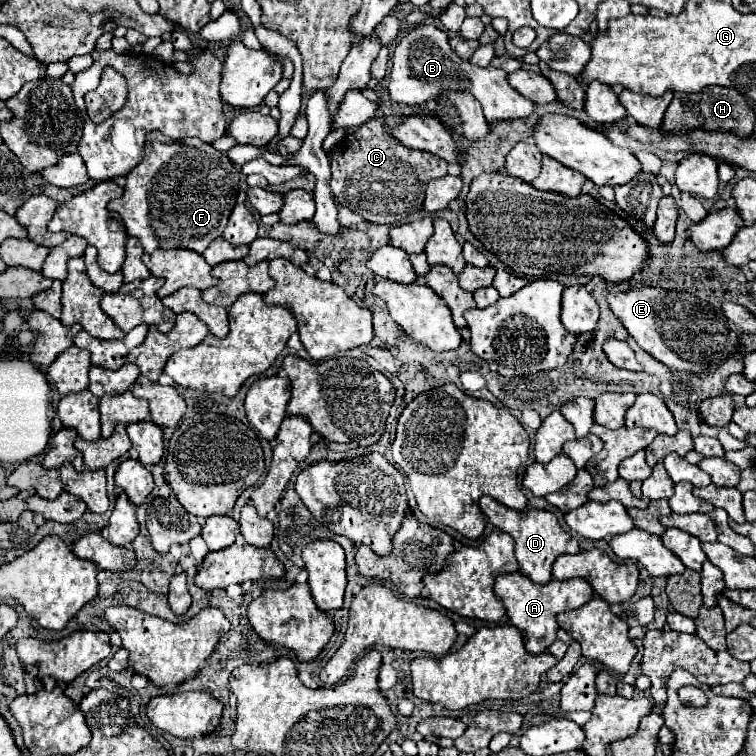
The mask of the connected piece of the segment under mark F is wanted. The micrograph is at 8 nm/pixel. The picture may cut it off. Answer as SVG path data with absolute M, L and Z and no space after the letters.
M151 131L145 141L143 161L127 175L123 187L123 197L107 205L109 211L121 215L125 231L129 237L137 237L147 253L155 249L191 249L203 253L209 243L223 235L227 219L235 207L235 197L239 193L239 171L229 161L229 157L201 139L173 141L163 133Z

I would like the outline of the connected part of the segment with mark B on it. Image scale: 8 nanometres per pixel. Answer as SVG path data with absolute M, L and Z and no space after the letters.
M433 25L413 27L397 45L393 53L393 69L389 75L389 97L401 105L421 105L435 99L439 93L449 89L469 91L483 107L487 121L513 121L527 119L535 113L535 105L519 95L509 83L507 73L497 67L477 67L463 61L449 47L447 35Z

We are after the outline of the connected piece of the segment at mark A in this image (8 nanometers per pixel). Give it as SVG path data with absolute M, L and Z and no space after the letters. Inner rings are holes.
M509 573L509 575L499 575L493 585L495 595L501 599L509 623L515 625L525 641L525 649L531 655L541 655L545 653L551 643L555 641L555 633L559 629L555 617L561 611L571 611L577 607L583 607L589 599L593 599L593 589L585 579L569 579L569 581L551 581L547 585L535 585L525 577L523 573Z

